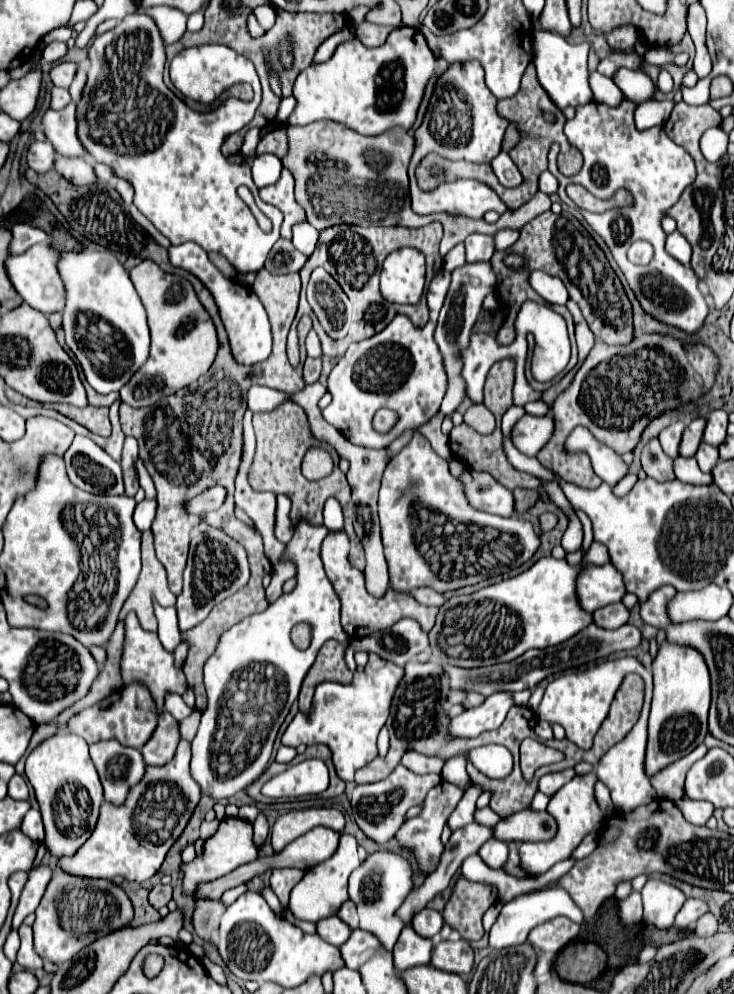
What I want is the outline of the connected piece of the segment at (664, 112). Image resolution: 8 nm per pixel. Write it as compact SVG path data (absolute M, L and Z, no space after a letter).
M673 100L651 101L651 103L641 103L635 109L635 125L639 129L649 129L653 125L663 125L669 119L671 109L675 107Z

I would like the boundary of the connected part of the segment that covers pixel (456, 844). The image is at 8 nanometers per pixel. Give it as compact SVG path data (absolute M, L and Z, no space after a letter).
M469 823L469 825L465 825L465 827L457 829L457 831L453 831L449 843L445 845L443 859L441 859L437 871L431 873L419 889L415 889L415 891L411 891L411 893L407 895L407 899L403 901L403 905L397 909L397 917L401 917L401 921L407 925L407 923L413 919L415 913L419 913L419 911L421 911L421 909L423 909L423 907L425 907L437 893L441 893L441 891L451 883L451 879L453 879L453 875L459 871L461 863L463 863L469 855L477 853L479 847L481 847L485 841L489 841L491 837L493 837L493 827L485 827L485 825L481 825L481 823Z

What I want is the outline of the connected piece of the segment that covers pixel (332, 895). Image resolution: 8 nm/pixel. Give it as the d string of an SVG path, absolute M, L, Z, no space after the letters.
M341 835L341 841L339 841L339 849L337 853L307 869L305 871L305 877L293 887L291 891L291 901L289 901L289 909L291 913L301 919L301 921L321 921L321 919L327 919L331 915L337 915L339 913L339 907L349 901L349 893L347 893L347 879L349 875L361 865L359 861L359 855L357 855L357 841L353 835Z

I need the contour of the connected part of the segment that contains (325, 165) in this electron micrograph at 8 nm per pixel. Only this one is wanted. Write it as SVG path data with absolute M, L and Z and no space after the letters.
M315 121L303 127L291 127L289 131L289 153L283 165L295 179L295 199L303 207L307 221L323 231L331 225L403 225L403 227L425 227L433 221L443 225L443 238L439 245L441 256L445 256L457 243L463 243L471 233L495 235L499 229L521 229L537 215L551 209L551 199L545 193L537 193L531 201L515 211L505 211L497 223L489 225L485 219L449 217L449 215L417 215L411 209L409 197L409 175L407 167L415 149L415 139L401 127L387 131L377 137L363 137L339 123Z

